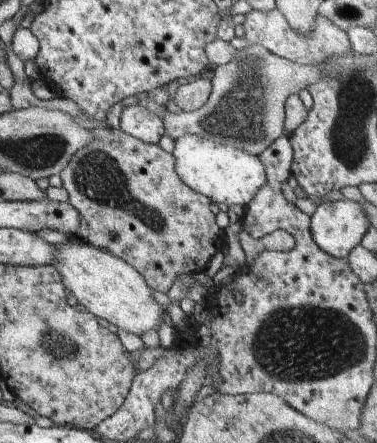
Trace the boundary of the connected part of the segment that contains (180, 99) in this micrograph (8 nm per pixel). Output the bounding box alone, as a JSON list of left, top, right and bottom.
[171,78,212,110]

